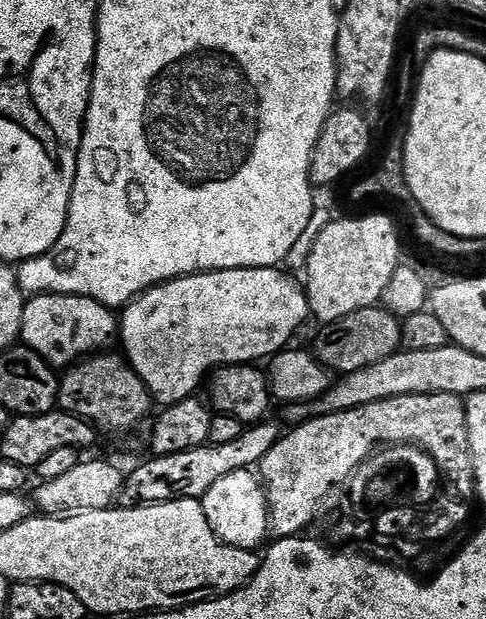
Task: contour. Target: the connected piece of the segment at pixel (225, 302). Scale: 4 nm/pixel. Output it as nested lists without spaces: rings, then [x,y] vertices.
[[[244,267],[243,269],[231,269],[230,271],[203,271],[200,275],[184,275],[181,279],[173,279],[170,283],[161,283],[157,287],[151,287],[138,295],[128,307],[124,308],[119,315],[119,343],[125,346],[124,358],[130,367],[135,368],[139,377],[147,385],[154,400],[161,405],[182,403],[194,394],[193,391],[201,382],[206,382],[207,376],[216,371],[218,367],[230,365],[253,365],[266,357],[272,357],[279,351],[284,351],[290,346],[293,334],[305,323],[305,318],[310,318],[309,299],[305,295],[305,288],[300,282],[297,283],[289,275],[284,275],[277,267]]]

